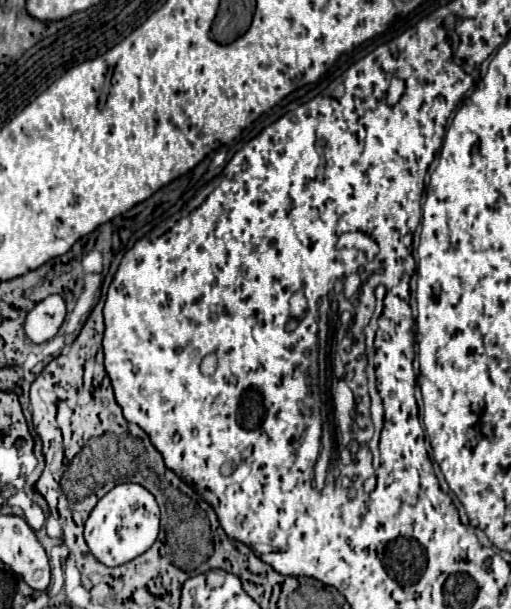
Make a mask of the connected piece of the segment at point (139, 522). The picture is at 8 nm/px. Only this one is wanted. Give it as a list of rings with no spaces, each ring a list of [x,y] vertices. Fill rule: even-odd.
[[[136,483],[116,485],[110,489],[92,509],[84,525],[84,541],[88,543],[92,555],[108,565],[124,565],[152,547],[160,529],[160,508],[154,495]]]

